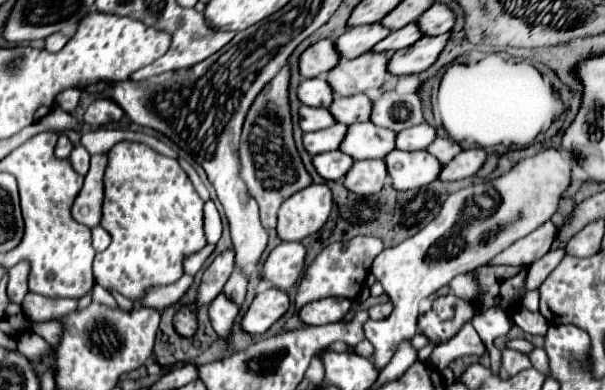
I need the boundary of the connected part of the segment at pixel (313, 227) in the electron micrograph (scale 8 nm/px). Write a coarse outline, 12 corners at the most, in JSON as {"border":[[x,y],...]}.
{"border":[[308,185],[278,211],[278,237],[300,241],[332,211],[328,185]]}

